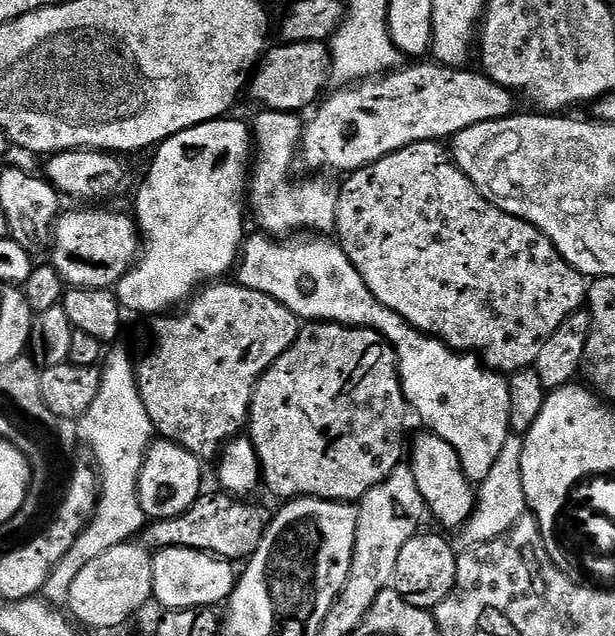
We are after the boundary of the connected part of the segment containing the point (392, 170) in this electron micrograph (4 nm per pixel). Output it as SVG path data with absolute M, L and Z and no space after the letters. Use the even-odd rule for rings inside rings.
M443 142L406 145L374 161L369 167L351 172L345 179L348 180L339 184L340 200L336 214L335 234L346 257L350 257L362 281L366 281L370 293L374 293L374 297L378 297L378 301L382 301L386 309L394 309L394 313L401 315L411 327L418 329L423 335L433 335L435 339L440 339L446 346L453 347L456 351L478 353L484 366L489 367L491 371L511 373L533 366L538 353L542 353L542 345L546 345L546 341L554 337L558 325L562 325L566 317L570 317L585 306L589 289L585 276L575 271L560 256L556 246L537 227L530 225L525 219L519 219L498 209L490 200L482 197L482 193L472 184L470 177L466 177L466 173L462 173L462 169L453 163L449 148Z

